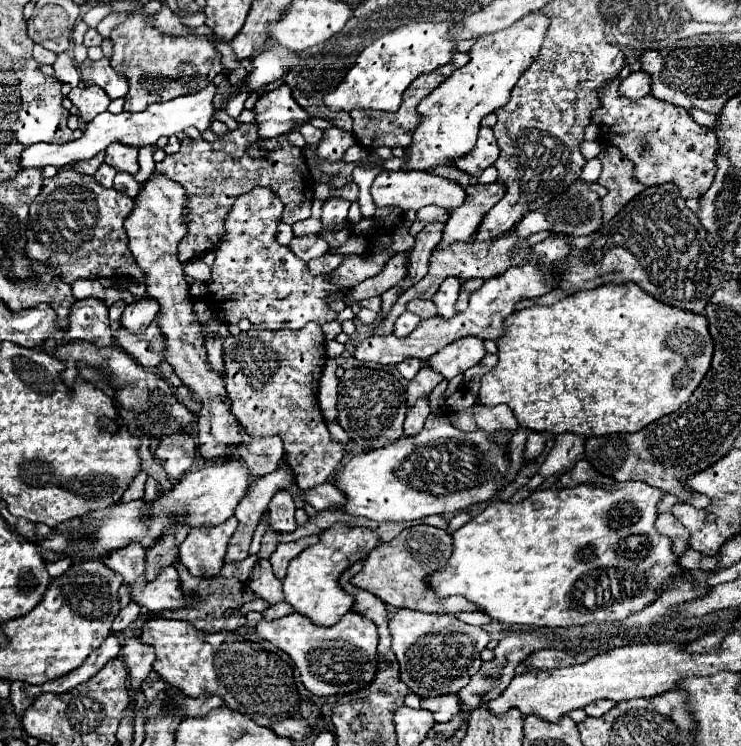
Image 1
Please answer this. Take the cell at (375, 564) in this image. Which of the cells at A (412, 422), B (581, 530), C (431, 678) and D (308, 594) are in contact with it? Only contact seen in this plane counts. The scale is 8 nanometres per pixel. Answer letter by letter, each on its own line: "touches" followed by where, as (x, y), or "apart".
A: apart
B: touches (448, 595)
C: touches (422, 611)
D: touches (370, 550)

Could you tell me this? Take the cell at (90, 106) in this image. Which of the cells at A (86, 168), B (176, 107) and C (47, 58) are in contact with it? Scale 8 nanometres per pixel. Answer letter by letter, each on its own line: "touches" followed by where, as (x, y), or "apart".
A: apart
B: touches (96, 115)
C: apart

